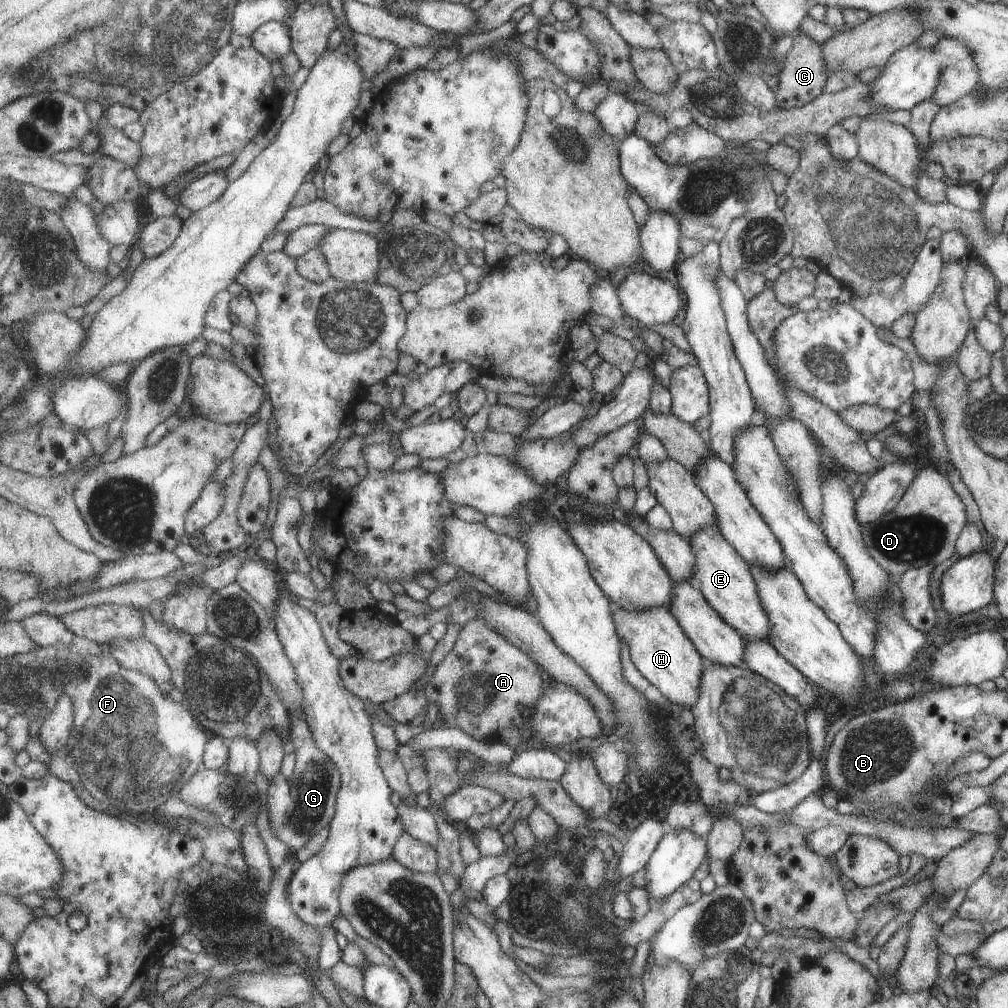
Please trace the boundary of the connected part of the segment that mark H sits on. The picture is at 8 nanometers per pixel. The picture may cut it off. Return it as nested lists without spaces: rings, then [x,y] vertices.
[[[666,606],[646,611],[614,608],[621,642],[630,647],[632,663],[676,707],[691,709],[701,697],[706,660]]]

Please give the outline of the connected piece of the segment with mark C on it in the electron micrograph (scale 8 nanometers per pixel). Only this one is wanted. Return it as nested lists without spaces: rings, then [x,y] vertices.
[[[797,32],[796,34],[794,35],[796,37],[794,47],[785,56],[783,70],[775,78],[774,82],[777,106],[786,111],[804,107],[806,104],[812,102],[812,100],[815,100],[823,93],[823,89],[830,76],[827,74],[821,45],[802,32]]]

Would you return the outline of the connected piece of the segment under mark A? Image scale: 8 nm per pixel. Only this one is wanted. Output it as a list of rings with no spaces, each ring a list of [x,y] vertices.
[[[477,617],[463,626],[454,649],[438,666],[426,689],[413,688],[384,703],[382,708],[397,722],[409,724],[436,702],[441,709],[440,717],[446,720],[445,726],[462,728],[478,741],[492,741],[502,728],[527,731],[528,724],[524,724],[520,710],[534,709],[550,682],[552,678],[525,651]]]

